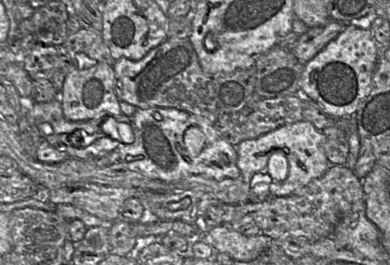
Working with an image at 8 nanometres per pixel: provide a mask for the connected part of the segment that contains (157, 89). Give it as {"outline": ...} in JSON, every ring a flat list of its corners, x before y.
{"outline":[[167,38,143,58,121,57,113,64,115,93,119,100,138,108,171,107,217,122,220,110,213,77,205,73,189,38]]}

